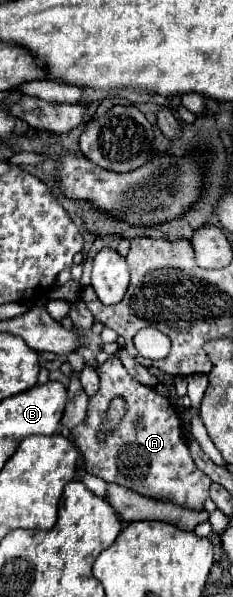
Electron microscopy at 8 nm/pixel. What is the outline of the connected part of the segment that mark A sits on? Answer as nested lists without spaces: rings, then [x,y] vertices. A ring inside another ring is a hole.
[[[110,357],[106,363],[98,365],[96,371],[100,377],[100,389],[94,397],[90,397],[86,421],[72,429],[72,439],[86,461],[86,471],[108,483],[112,481],[124,485],[144,497],[164,503],[178,503],[180,507],[194,507],[194,511],[200,511],[208,499],[212,479],[194,467],[190,449],[186,447],[182,421],[170,401],[158,395],[156,389],[140,385],[132,375],[128,375],[116,357]],[[114,397],[126,399],[128,413],[114,435],[110,435],[104,443],[94,445],[94,433],[98,431],[102,415]]]

